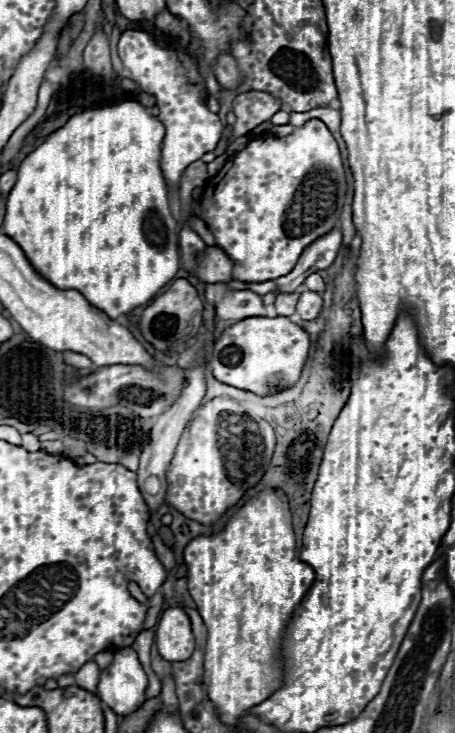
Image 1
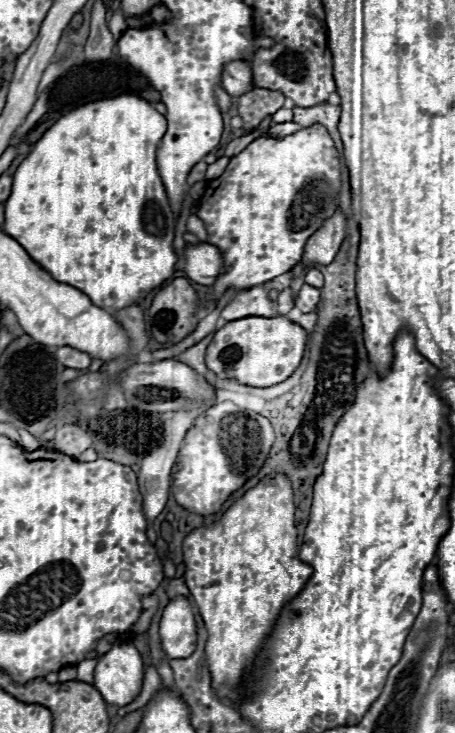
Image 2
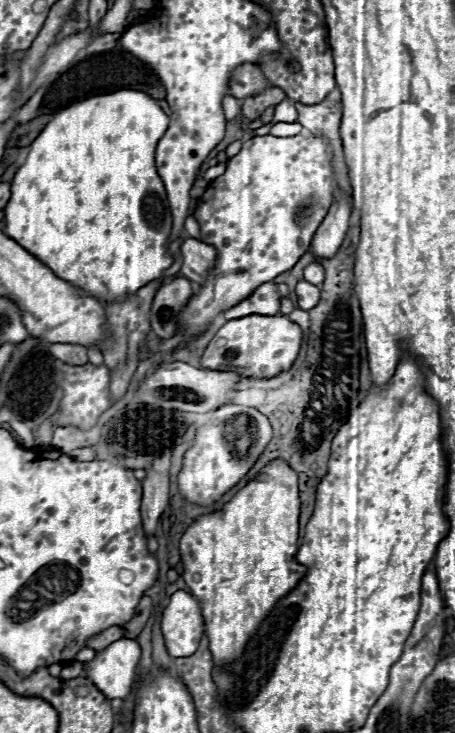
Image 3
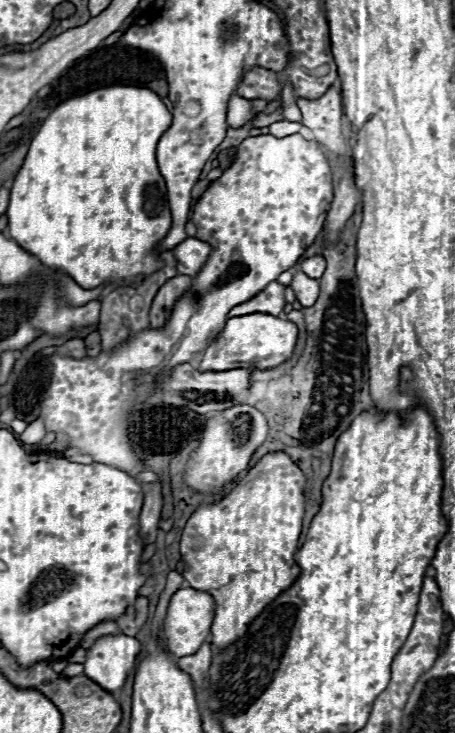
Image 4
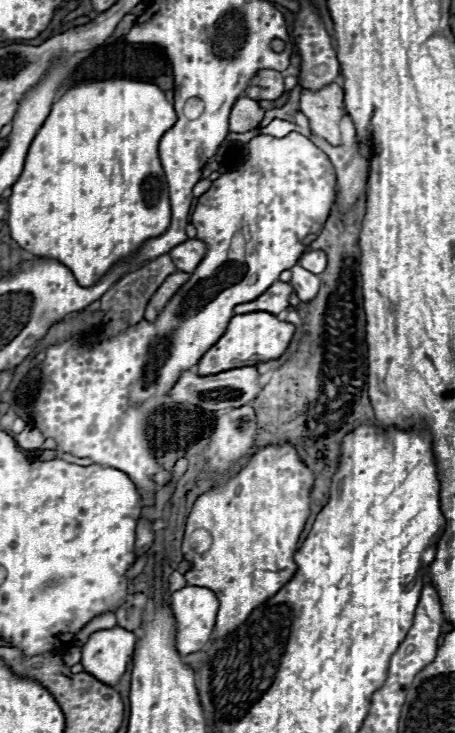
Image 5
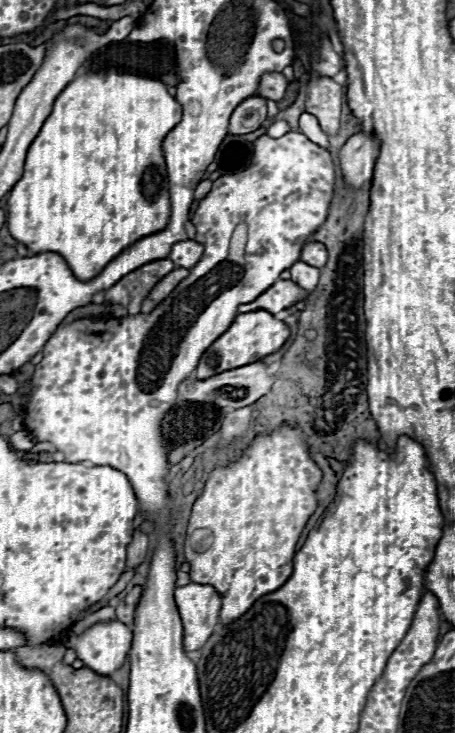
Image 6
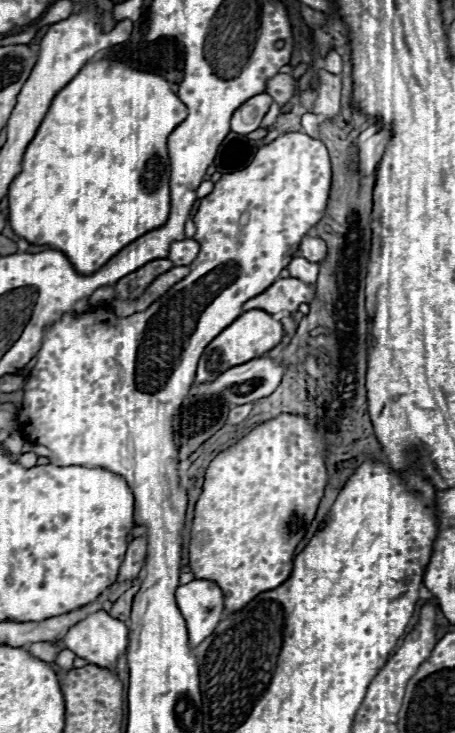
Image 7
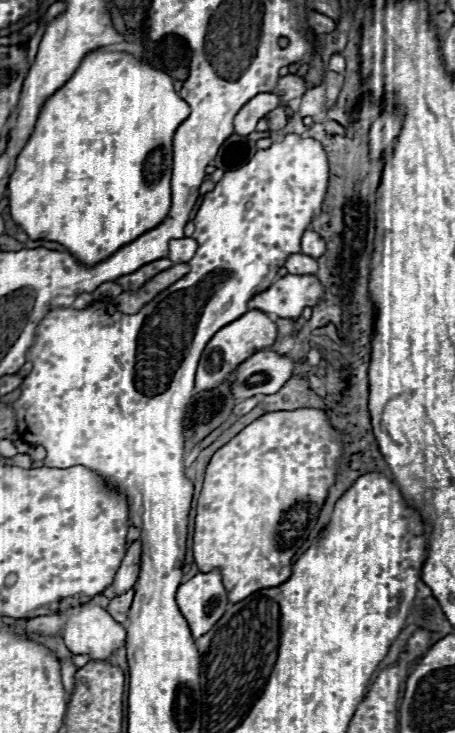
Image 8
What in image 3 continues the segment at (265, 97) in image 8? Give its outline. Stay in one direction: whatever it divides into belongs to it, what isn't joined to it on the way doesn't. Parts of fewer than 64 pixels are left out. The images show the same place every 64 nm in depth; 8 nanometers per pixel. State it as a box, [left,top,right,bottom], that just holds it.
[222,94,240,120]

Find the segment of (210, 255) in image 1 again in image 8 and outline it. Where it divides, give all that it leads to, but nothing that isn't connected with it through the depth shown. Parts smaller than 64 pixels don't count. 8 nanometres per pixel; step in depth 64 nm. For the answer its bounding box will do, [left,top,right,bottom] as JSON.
[168,238,198,264]

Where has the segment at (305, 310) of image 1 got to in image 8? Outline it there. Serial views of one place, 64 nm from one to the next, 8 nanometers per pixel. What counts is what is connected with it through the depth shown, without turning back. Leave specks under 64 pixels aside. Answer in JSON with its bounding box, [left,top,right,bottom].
[286,254,318,276]

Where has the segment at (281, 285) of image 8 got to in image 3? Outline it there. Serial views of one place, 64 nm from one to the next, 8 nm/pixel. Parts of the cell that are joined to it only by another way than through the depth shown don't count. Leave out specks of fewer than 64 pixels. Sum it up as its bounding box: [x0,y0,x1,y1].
[224,282,280,320]

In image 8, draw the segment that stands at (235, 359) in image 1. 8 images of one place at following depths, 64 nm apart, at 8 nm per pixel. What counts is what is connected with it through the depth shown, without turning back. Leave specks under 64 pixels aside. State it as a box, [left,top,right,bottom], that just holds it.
[196,310,278,392]

